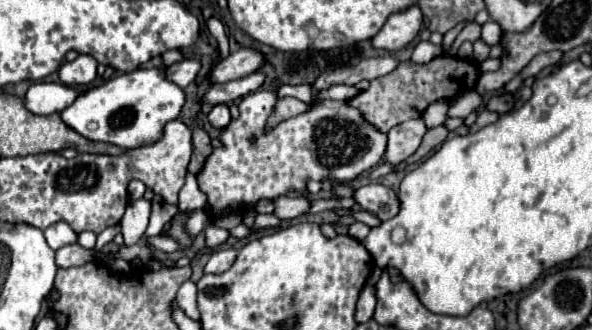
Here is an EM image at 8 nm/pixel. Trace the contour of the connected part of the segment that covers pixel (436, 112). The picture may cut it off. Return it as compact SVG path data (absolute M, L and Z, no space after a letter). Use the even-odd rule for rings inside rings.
M439 100L427 108L427 112L423 114L423 122L427 124L429 130L441 126L447 120L447 108L449 108L449 104L445 100Z

